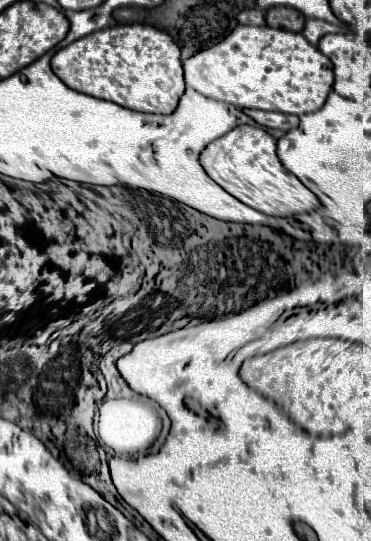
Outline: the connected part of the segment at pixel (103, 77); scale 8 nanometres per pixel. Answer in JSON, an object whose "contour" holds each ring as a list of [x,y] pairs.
{"contour":[[[145,24],[111,26],[79,38],[53,54],[51,68],[69,88],[137,112],[171,114],[185,92],[179,46],[167,32]]]}

